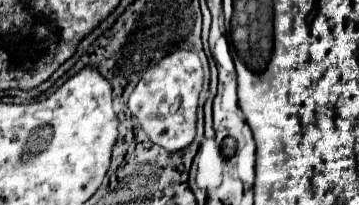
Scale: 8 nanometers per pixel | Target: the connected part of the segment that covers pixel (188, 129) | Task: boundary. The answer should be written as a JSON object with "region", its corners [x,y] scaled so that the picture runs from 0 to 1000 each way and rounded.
{"region":[[[496,239],[462,268],[446,307],[418,327],[401,356],[379,434],[357,483],[357,522],[368,561],[384,571],[396,629],[418,668],[423,698],[457,717],[474,746],[507,737],[529,717],[546,668],[546,532],[552,532],[552,463],[568,410],[565,307],[557,278],[535,249]]]}

